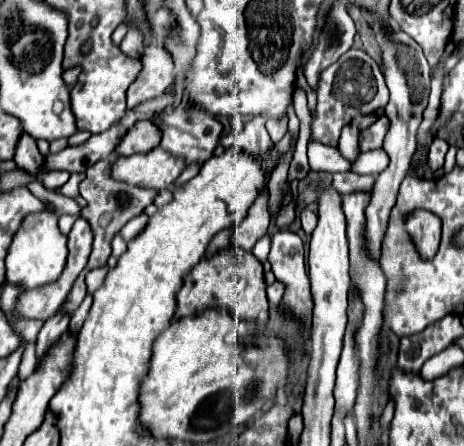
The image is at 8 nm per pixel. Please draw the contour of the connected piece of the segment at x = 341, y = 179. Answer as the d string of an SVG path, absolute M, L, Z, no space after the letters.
M346 171L346 173L334 173L332 187L342 195L370 193L374 187L374 181L376 181L376 177L372 177L372 175L356 175L356 173Z

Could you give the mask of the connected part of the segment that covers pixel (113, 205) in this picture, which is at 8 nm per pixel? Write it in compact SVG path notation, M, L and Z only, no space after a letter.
M104 157L100 159L98 163L94 163L92 167L88 167L86 171L86 179L80 183L80 195L86 199L86 207L82 209L82 217L90 223L92 227L92 235L94 235L94 245L92 245L92 253L90 253L90 259L88 259L88 267L84 269L84 273L76 279L72 291L68 293L66 297L66 303L64 303L64 309L68 313L72 313L80 303L82 299L86 297L86 285L84 285L84 275L86 271L90 269L96 269L96 267L104 267L108 257L110 257L110 241L112 237L136 215L140 215L144 211L146 205L152 203L152 199L156 197L156 191L152 189L140 189L140 187L134 187L134 185L128 185L128 183L122 183L122 181L116 181L112 177L112 157Z

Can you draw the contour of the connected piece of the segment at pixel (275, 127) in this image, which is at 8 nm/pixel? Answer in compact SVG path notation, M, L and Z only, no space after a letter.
M276 121L266 123L266 129L268 129L268 135L270 135L270 139L272 139L274 143L278 143L278 141L284 137L284 133L286 133L284 123L276 123Z

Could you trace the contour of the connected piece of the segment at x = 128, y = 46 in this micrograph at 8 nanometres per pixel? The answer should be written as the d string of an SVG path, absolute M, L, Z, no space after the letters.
M132 27L132 29L126 33L126 37L124 37L120 49L122 49L122 53L124 53L126 57L140 59L142 53L144 53L144 47L142 47L142 33Z

